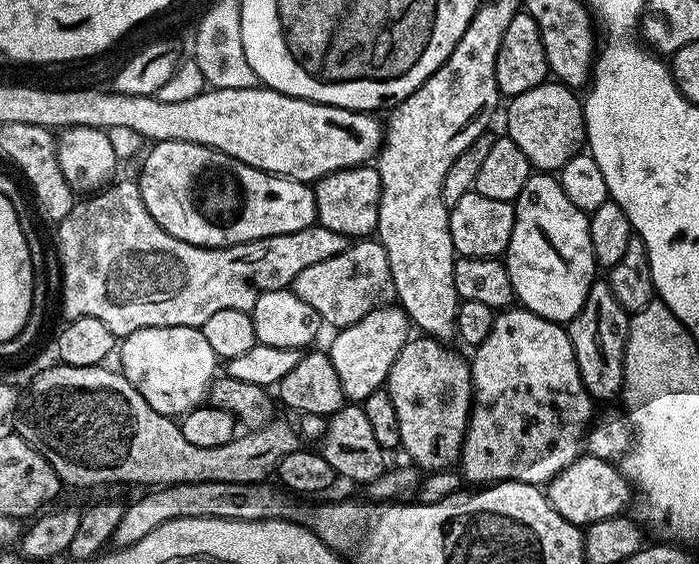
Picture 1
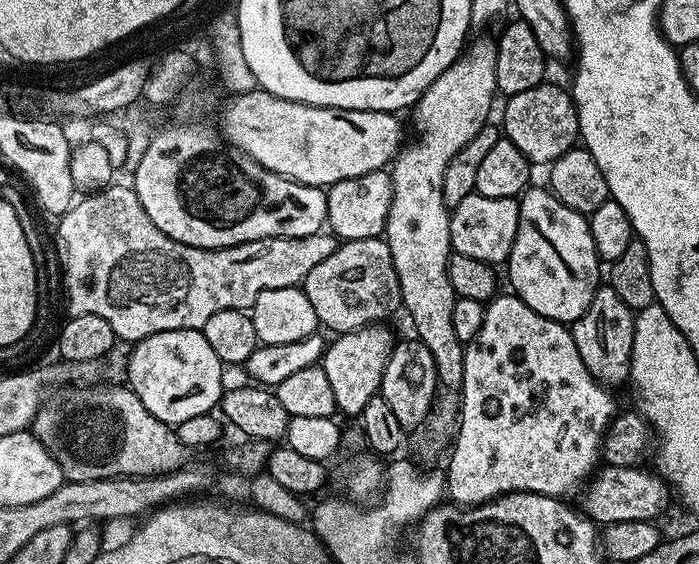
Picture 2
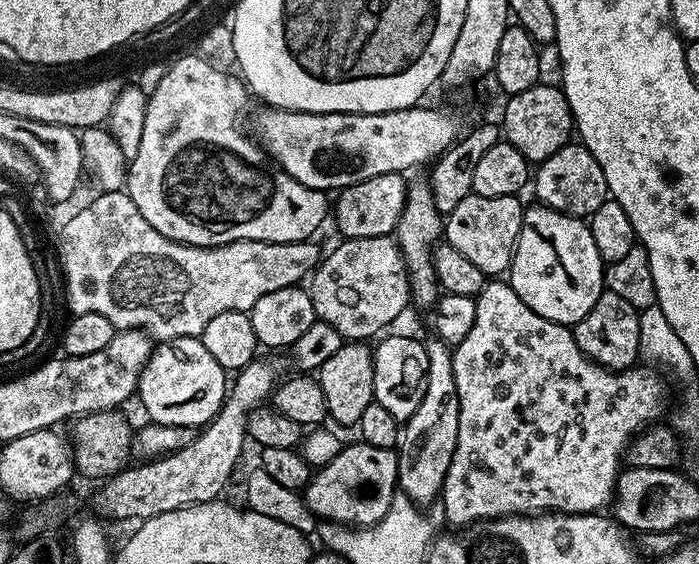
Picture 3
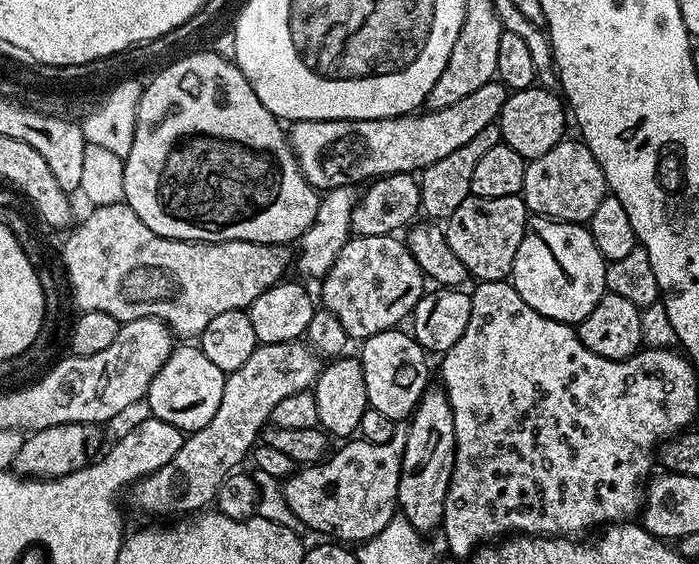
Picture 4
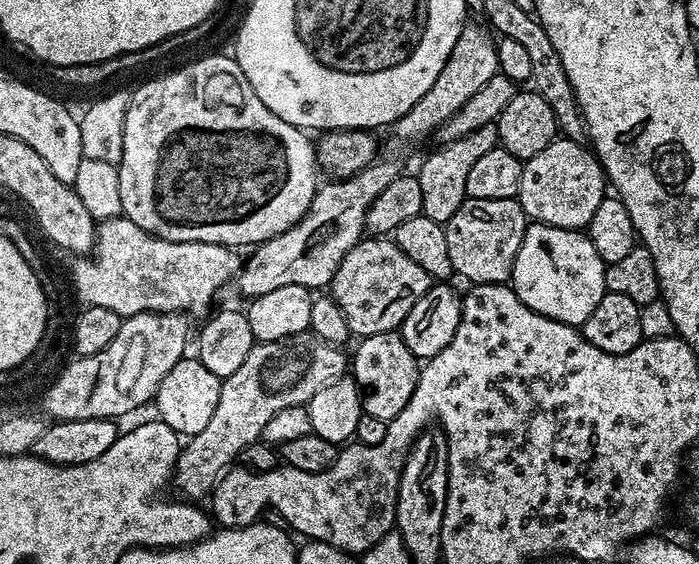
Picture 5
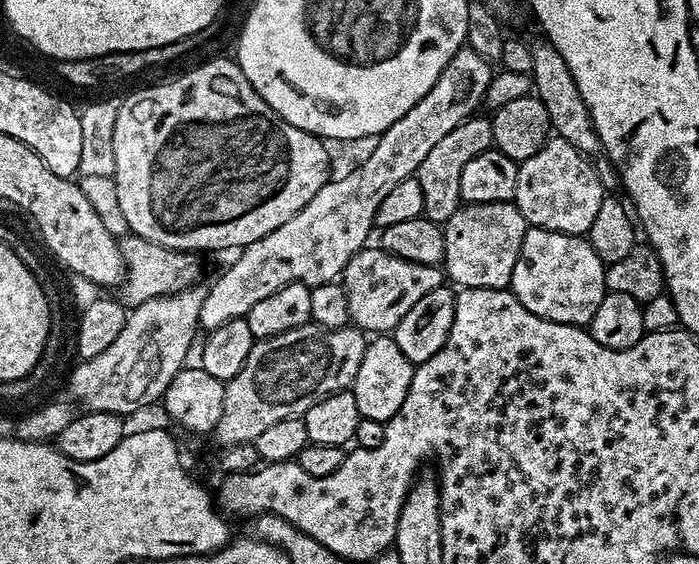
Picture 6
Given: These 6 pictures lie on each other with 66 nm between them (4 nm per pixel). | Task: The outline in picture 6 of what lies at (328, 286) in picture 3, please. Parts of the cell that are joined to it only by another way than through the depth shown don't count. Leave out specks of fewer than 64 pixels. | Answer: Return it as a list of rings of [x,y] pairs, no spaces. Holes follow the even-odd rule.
[[[379,246],[360,248],[350,262],[346,262],[342,273],[346,302],[350,306],[350,321],[365,334],[391,333],[398,322],[406,318],[414,302],[422,298],[422,294],[430,294],[430,290],[441,287],[445,280],[445,273],[439,267],[406,262]]]

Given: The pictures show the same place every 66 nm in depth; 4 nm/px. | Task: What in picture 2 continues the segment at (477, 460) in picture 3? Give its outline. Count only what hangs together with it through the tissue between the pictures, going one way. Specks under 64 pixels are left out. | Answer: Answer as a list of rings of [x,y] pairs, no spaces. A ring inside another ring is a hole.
[[[497,294],[484,304],[482,330],[478,330],[475,338],[464,344],[464,369],[460,387],[460,422],[456,429],[454,443],[450,448],[452,457],[448,460],[448,468],[446,467],[446,496],[447,499],[452,499],[449,501],[456,506],[485,504],[488,500],[497,500],[505,492],[533,492],[543,496],[568,498],[576,487],[579,489],[597,471],[602,460],[602,449],[608,425],[612,423],[618,411],[618,405],[612,401],[613,393],[605,385],[598,383],[590,374],[590,370],[586,370],[586,366],[578,354],[578,346],[574,346],[571,331],[565,325],[559,324],[557,320],[551,320],[530,310],[530,306],[526,306],[526,302],[522,302],[519,296],[507,295]]]

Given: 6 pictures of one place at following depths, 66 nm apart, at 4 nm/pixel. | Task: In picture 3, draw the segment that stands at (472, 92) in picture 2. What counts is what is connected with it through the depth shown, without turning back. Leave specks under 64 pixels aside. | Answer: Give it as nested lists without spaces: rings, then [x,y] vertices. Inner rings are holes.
[[[431,183],[408,184],[408,197],[402,210],[402,218],[398,222],[394,239],[400,245],[400,253],[404,256],[404,263],[408,266],[408,281],[412,287],[410,300],[425,310],[435,305],[442,289],[436,282],[436,271],[432,265],[433,251],[442,236],[442,214],[434,206]],[[435,338],[424,344],[428,359],[428,373],[424,376],[424,387],[420,399],[410,418],[403,421],[396,452],[396,478],[398,488],[413,504],[425,506],[439,497],[444,490],[450,462],[458,442],[460,407],[454,386],[452,348]]]

